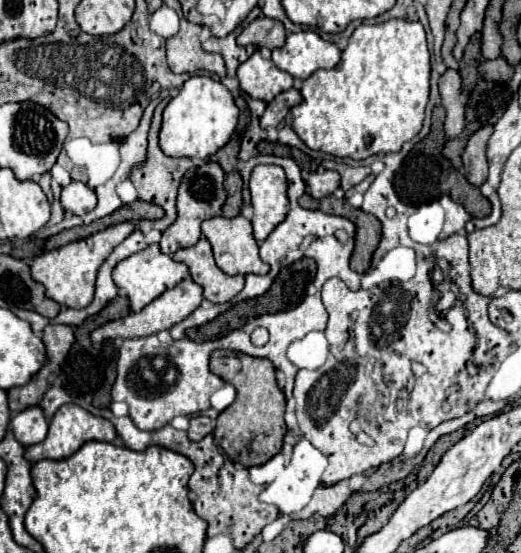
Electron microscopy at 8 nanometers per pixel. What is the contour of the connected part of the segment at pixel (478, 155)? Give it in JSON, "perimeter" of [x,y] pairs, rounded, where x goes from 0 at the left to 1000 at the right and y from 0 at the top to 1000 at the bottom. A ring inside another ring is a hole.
{"perimeter":[[[927,228],[923,235],[916,235],[900,257],[896,268],[889,275],[889,300],[893,300],[893,318],[908,336],[923,336],[935,325],[935,286],[931,286],[931,271],[935,271],[935,253],[946,239],[946,228]]]}

